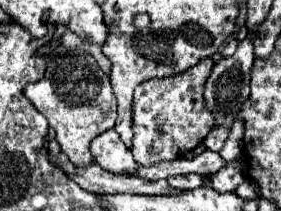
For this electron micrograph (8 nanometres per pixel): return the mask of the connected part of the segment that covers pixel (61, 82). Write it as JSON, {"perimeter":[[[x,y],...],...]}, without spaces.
{"perimeter":[[[59,40],[55,52],[47,58],[45,76],[35,84],[27,84],[23,94],[47,118],[67,158],[75,166],[89,166],[93,162],[89,152],[91,140],[101,132],[111,130],[117,120],[117,98],[109,76],[99,68],[95,58],[83,48],[65,48]]]}

